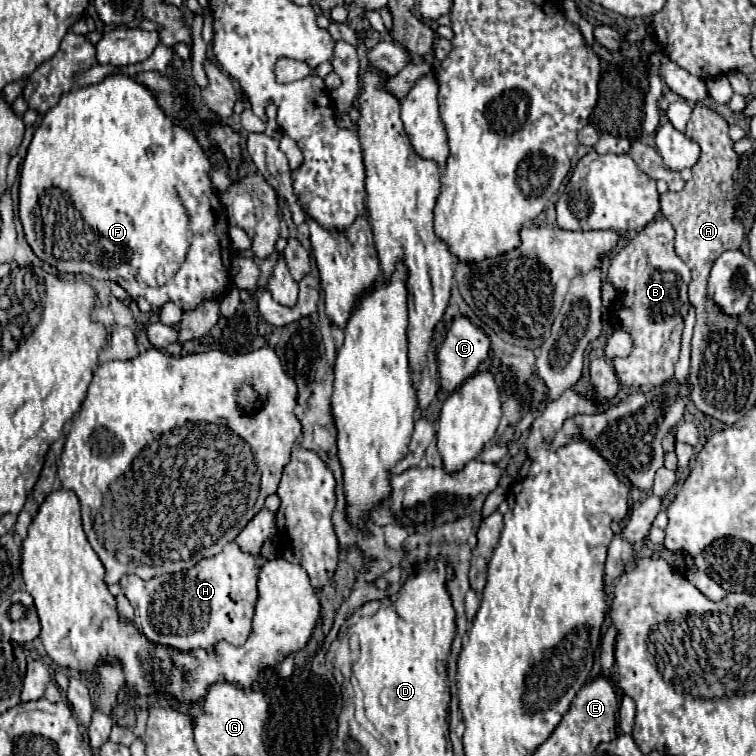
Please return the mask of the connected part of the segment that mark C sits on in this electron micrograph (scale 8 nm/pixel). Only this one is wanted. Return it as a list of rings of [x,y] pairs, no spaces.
[[[454,317],[438,349],[438,373],[442,379],[442,389],[446,393],[452,393],[464,379],[468,379],[468,375],[478,371],[480,363],[486,357],[490,357],[490,339],[486,337],[486,333],[474,323],[470,323],[466,317]]]

